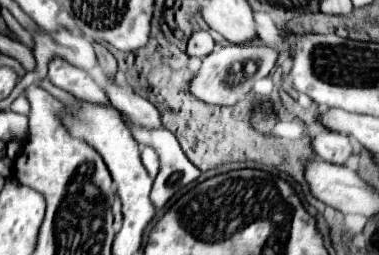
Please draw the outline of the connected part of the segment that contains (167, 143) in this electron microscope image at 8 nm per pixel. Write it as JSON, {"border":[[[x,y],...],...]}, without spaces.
{"border":[[[131,127],[131,133],[137,139],[137,143],[155,147],[155,151],[159,153],[161,171],[155,177],[155,183],[151,189],[151,201],[157,209],[163,209],[179,189],[199,179],[201,171],[185,157],[185,153],[181,151],[171,131],[167,129],[149,131],[149,129]]]}

